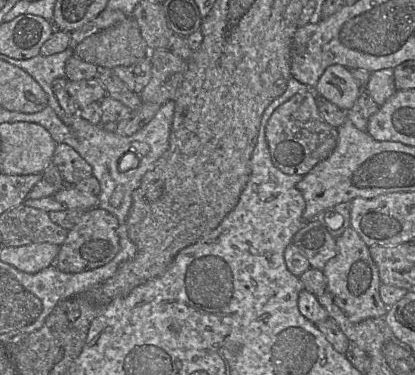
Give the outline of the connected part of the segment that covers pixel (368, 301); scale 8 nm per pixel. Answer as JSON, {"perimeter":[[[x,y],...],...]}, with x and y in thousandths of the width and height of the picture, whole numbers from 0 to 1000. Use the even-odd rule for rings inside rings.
{"perimeter":[[[846,603],[807,643],[810,680],[786,701],[776,720],[805,808],[851,861],[887,848],[925,848],[937,819],[916,795],[918,749],[911,715],[894,688],[889,659]]]}

